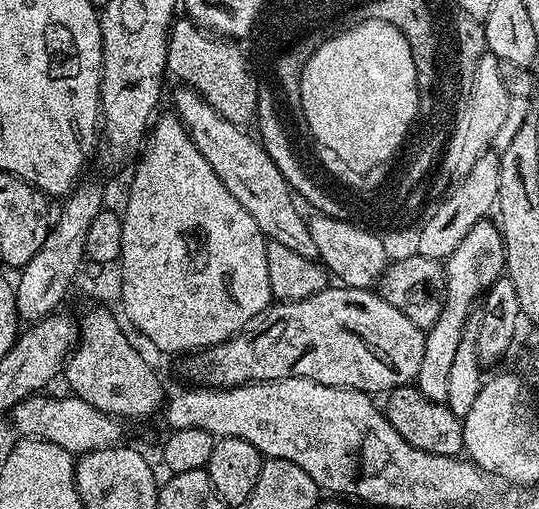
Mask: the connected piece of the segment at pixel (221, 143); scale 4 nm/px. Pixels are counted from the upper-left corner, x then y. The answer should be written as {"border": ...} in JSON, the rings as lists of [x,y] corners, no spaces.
{"border":[[[178,86],[176,88],[172,94],[172,104],[175,115],[187,126],[192,141],[198,146],[198,150],[201,151],[207,162],[210,163],[214,172],[218,174],[218,178],[222,180],[222,184],[226,186],[230,194],[241,203],[242,208],[254,218],[254,222],[258,223],[258,228],[262,230],[265,239],[268,239],[271,243],[294,249],[296,253],[304,258],[319,259],[318,248],[314,243],[314,238],[310,235],[308,223],[305,217],[302,218],[300,216],[293,202],[295,199],[293,198],[291,188],[287,180],[282,176],[282,172],[280,172],[276,164],[272,162],[272,158],[268,156],[260,141],[252,134],[252,137],[246,134],[245,132],[247,131],[239,125],[222,118],[222,116],[192,88],[187,86]]]}

